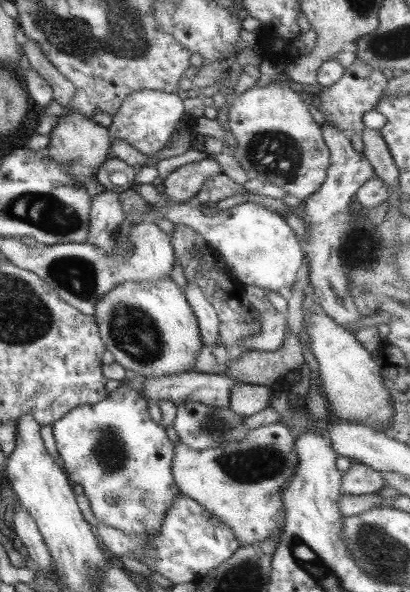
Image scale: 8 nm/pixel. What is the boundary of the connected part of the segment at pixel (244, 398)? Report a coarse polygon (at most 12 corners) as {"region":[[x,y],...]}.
{"region":[[237,384],[229,410],[241,418],[263,410],[271,388]]}

